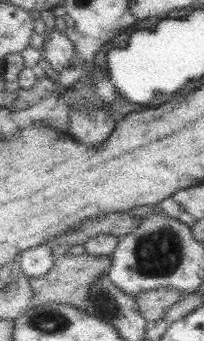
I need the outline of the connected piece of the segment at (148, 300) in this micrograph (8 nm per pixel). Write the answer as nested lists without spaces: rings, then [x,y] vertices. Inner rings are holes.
[[[173,286],[160,287],[141,292],[136,296],[136,302],[145,320],[152,322],[163,320],[168,308],[179,303],[184,298],[184,294]]]

